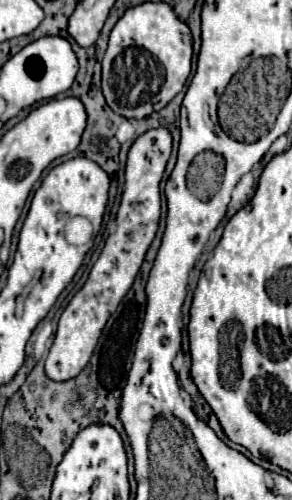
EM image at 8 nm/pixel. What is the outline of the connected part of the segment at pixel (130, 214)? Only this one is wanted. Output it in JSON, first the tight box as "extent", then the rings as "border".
{"extent":[46,129,172,381],"border":[[[150,129],[140,135],[128,151],[124,169],[124,193],[116,213],[116,231],[108,235],[100,257],[96,259],[88,281],[72,297],[60,315],[58,329],[50,353],[46,357],[46,375],[52,381],[68,381],[76,377],[90,361],[90,355],[102,335],[108,315],[116,311],[120,299],[130,291],[144,255],[154,241],[160,223],[160,179],[164,175],[172,151],[172,135],[168,129]]]}

